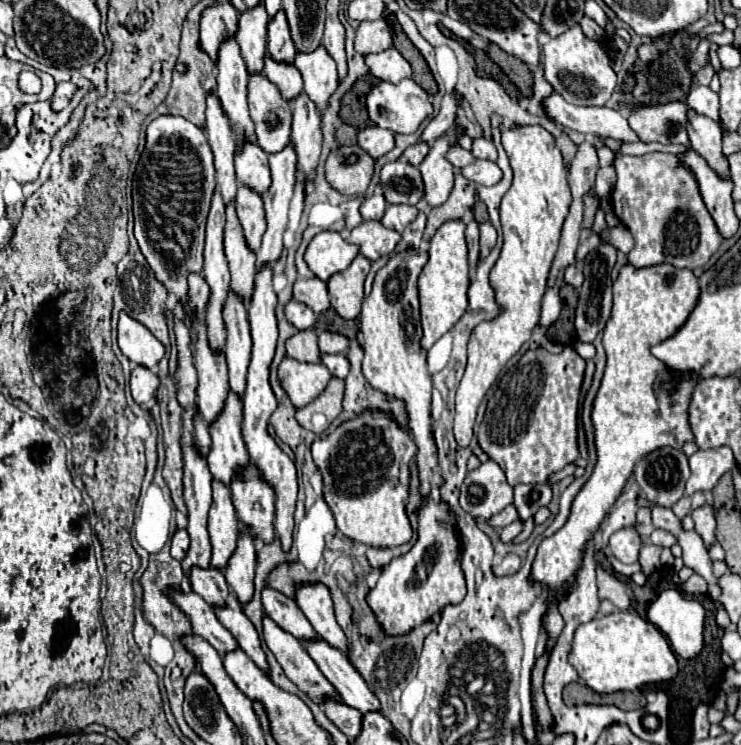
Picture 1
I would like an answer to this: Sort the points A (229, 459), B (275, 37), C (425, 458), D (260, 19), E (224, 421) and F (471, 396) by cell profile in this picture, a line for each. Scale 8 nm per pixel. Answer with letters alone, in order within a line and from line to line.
A E
B
C
D
F

